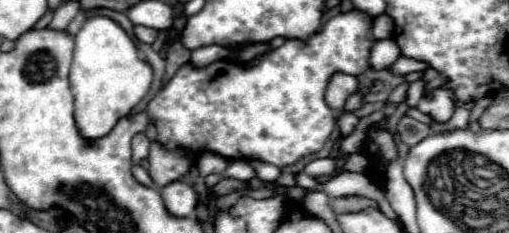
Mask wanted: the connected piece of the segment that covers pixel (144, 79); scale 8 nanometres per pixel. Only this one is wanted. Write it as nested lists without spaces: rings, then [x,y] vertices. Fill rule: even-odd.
[[[103,16],[91,18],[75,36],[75,52],[71,64],[71,92],[75,98],[73,114],[77,130],[85,140],[99,140],[107,136],[117,120],[129,116],[129,112],[143,100],[153,80],[151,66],[137,58],[137,48],[125,30]]]

